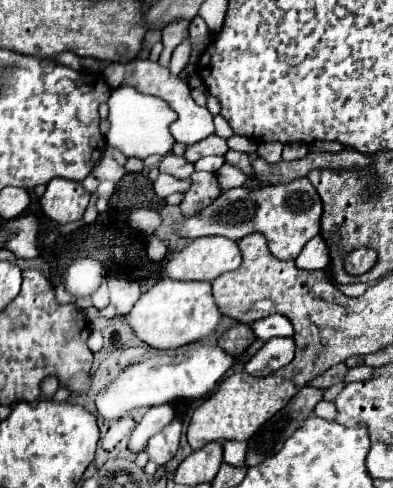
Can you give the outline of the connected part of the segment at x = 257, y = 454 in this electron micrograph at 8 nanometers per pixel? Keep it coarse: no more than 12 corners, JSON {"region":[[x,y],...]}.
{"region":[[304,385],[248,441],[258,465],[314,413],[324,389]]}

